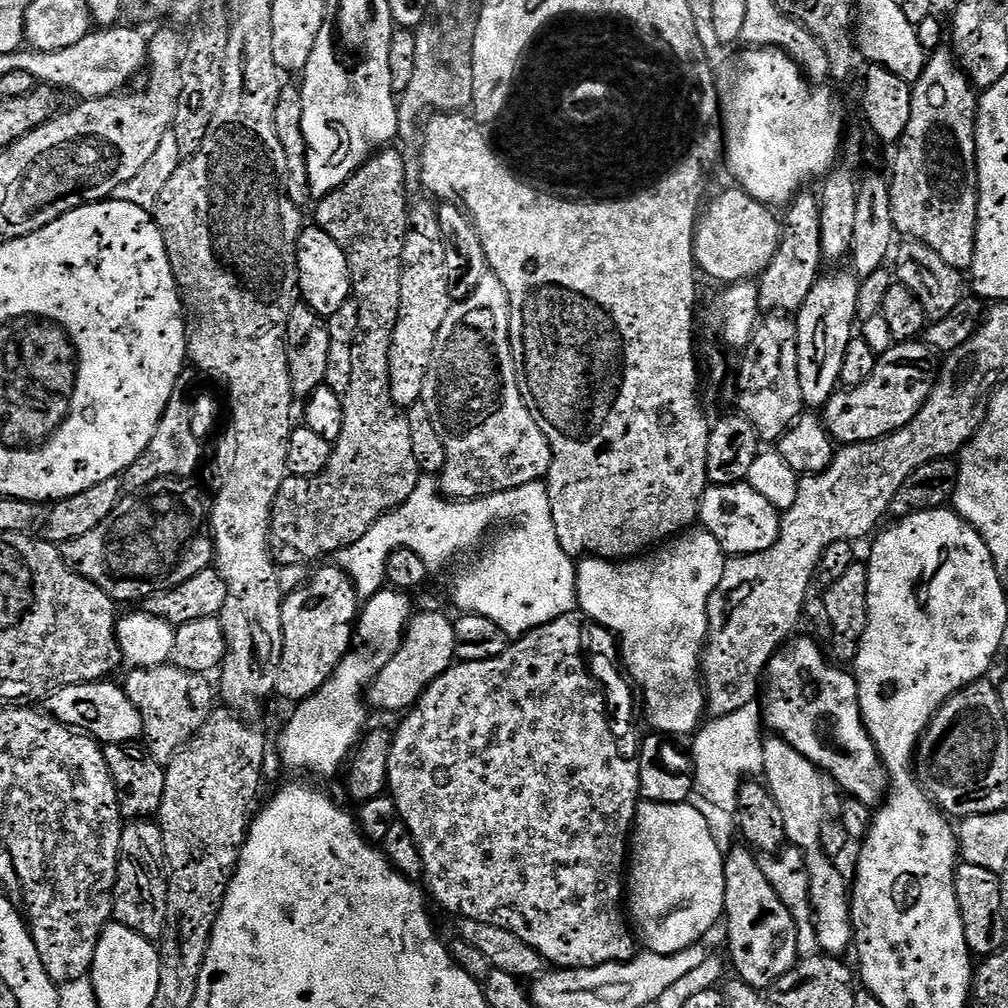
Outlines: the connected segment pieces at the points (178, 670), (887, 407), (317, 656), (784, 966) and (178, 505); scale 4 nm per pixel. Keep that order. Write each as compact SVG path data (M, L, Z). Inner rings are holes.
M172 662L132 668L129 673L126 691L130 702L134 702L142 718L146 747L155 760L171 761L212 715L213 681L211 684L207 675L177 666Z
M896 342L876 357L872 373L853 388L841 387L822 408L824 427L837 445L865 444L897 432L916 417L938 379L938 360L924 342Z
M339 566L318 569L307 582L285 595L282 606L284 645L274 689L277 697L280 695L291 702L305 700L332 677L354 644L354 625L358 620L356 600L356 585Z
M743 847L727 849L724 857L723 919L726 924L728 920L728 952L732 955L735 975L739 979L752 988L768 990L796 964L799 957L797 927L791 910L767 881L753 849Z
M168 478L163 483L157 482L147 484L145 488L133 491L131 494L125 495L120 501L120 505L111 512L106 518L102 518L102 522L98 522L98 526L94 526L94 530L90 530L88 534L82 534L78 538L67 541L63 545L62 551L64 559L76 569L77 572L83 574L88 580L97 584L107 596L111 596L117 602L123 600L132 600L135 596L139 598L147 598L153 592L161 592L167 588L181 584L186 578L192 578L194 574L198 574L202 570L206 570L214 560L214 541L212 539L212 526L210 523L210 508L204 504L204 496L198 489L192 485L193 481L188 478Z

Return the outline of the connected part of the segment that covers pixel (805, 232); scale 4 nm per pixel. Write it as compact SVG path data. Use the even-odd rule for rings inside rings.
M804 190L791 201L788 224L783 225L780 245L768 267L758 276L760 306L768 314L795 314L799 312L821 271L820 200L817 193Z

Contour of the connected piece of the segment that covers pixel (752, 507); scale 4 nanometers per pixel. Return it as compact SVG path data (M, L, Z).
M747 482L714 484L705 488L698 513L699 523L718 538L720 547L729 557L770 550L780 537L781 519L778 509Z

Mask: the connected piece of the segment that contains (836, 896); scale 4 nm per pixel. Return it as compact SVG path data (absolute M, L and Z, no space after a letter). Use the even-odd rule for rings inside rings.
M772 734L763 741L764 768L768 789L782 810L782 822L786 822L787 843L804 853L807 861L809 894L812 911L822 912L822 908L832 908L832 948L827 955L843 957L844 951L854 944L852 930L852 906L850 903L850 880L832 865L832 860L820 849L820 839L824 836L824 780L819 768L812 764L794 746L790 746L779 736Z

